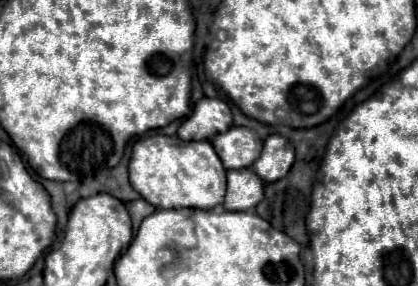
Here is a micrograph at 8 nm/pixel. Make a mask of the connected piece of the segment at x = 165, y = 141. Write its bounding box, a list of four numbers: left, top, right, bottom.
[129,135,225,209]

